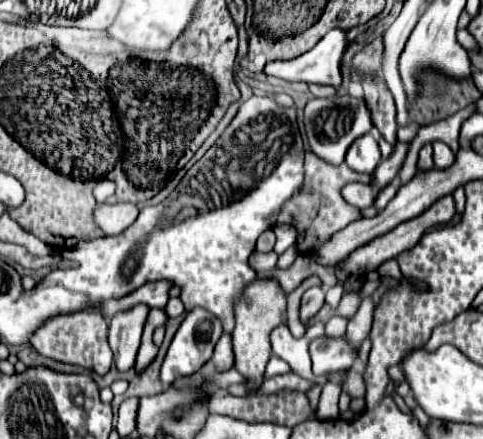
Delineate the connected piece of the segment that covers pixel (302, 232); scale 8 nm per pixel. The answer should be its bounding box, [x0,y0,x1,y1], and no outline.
[270,151,370,255]

